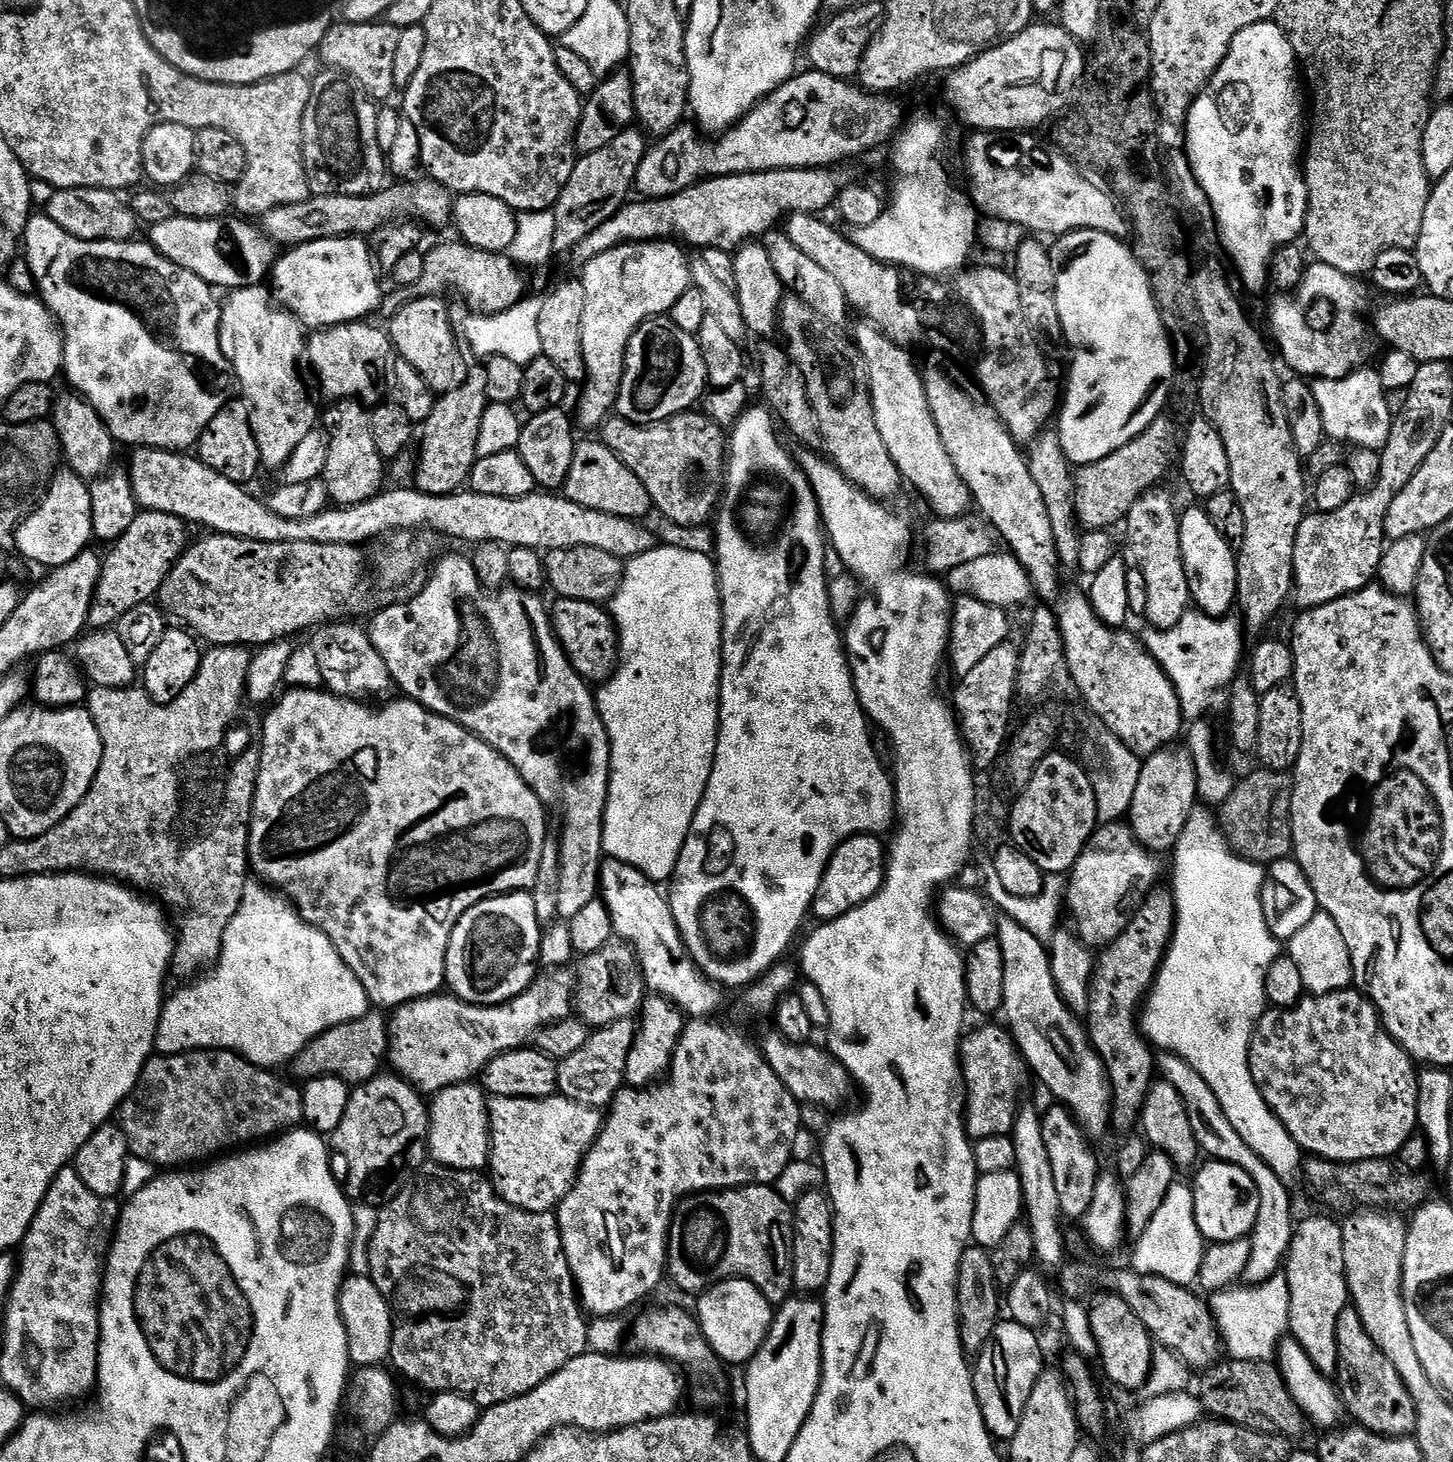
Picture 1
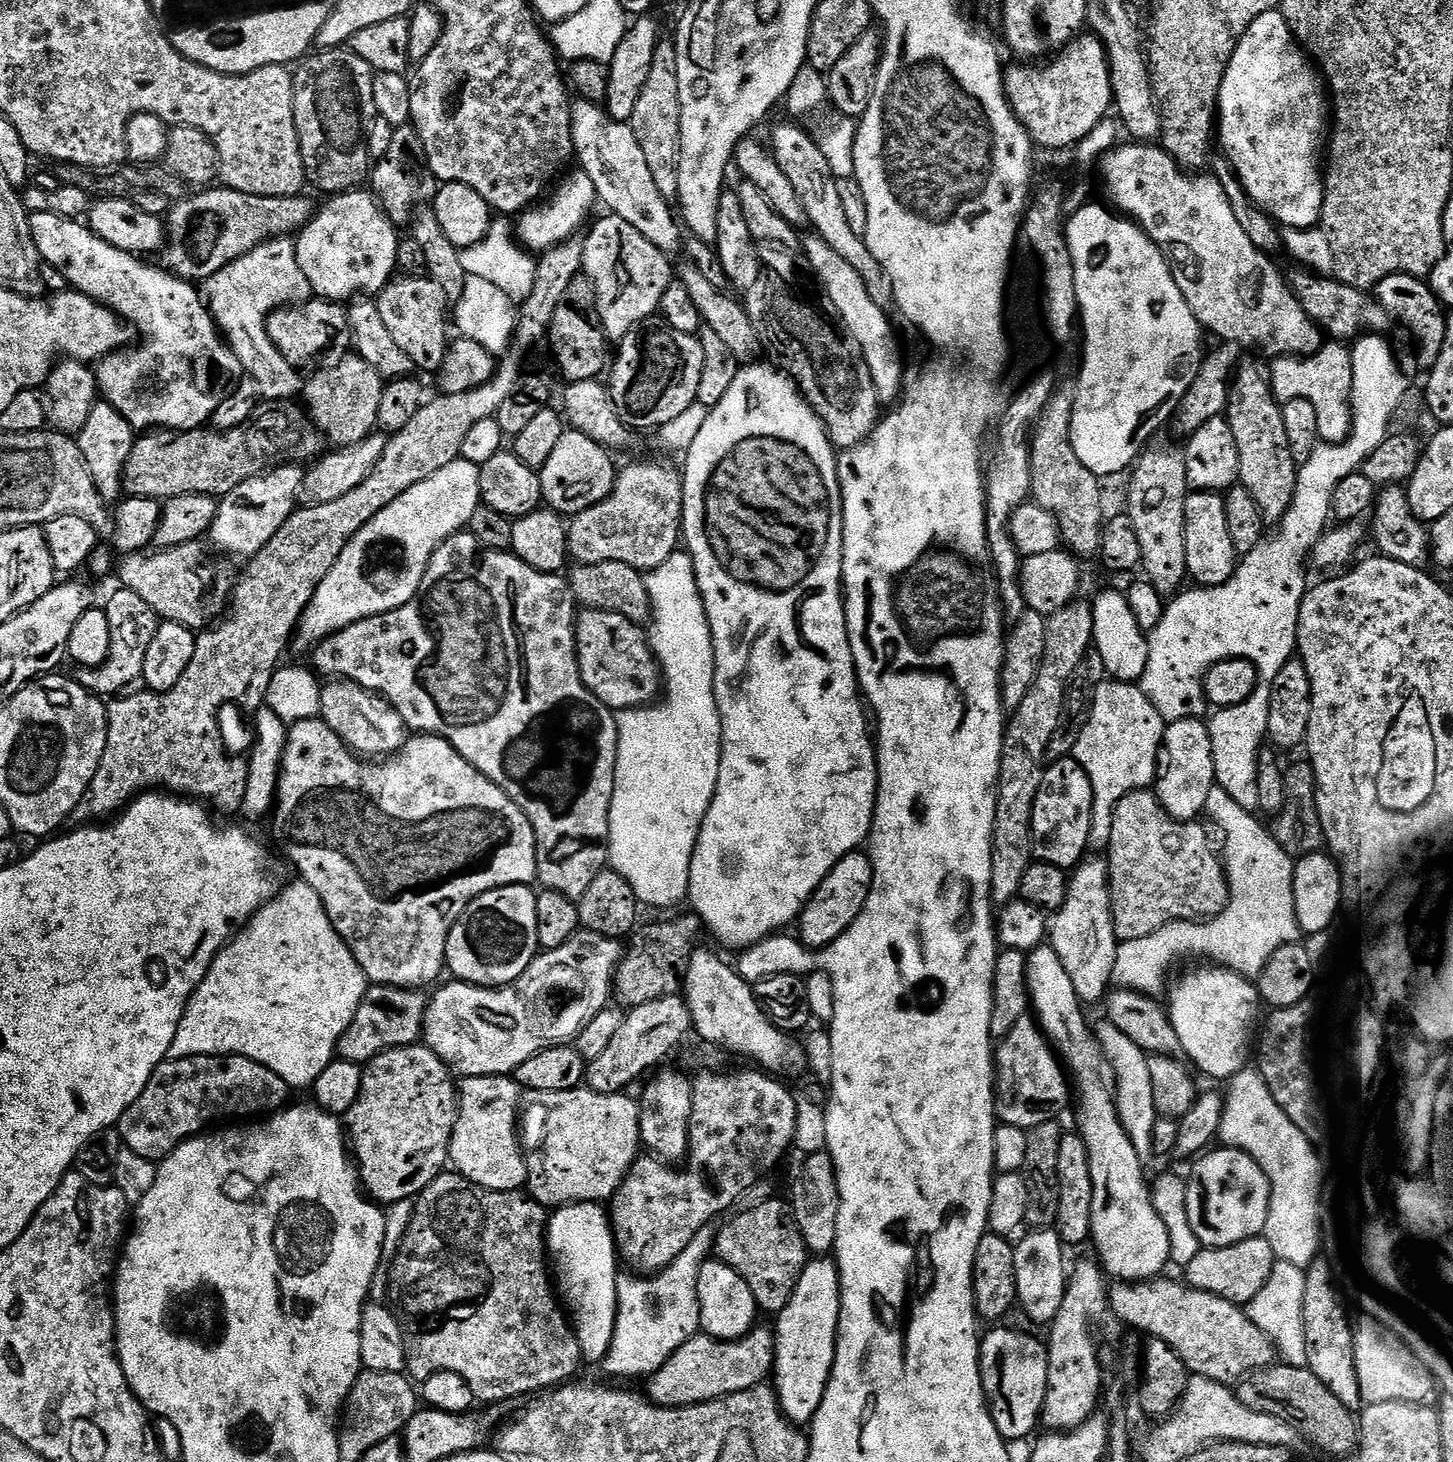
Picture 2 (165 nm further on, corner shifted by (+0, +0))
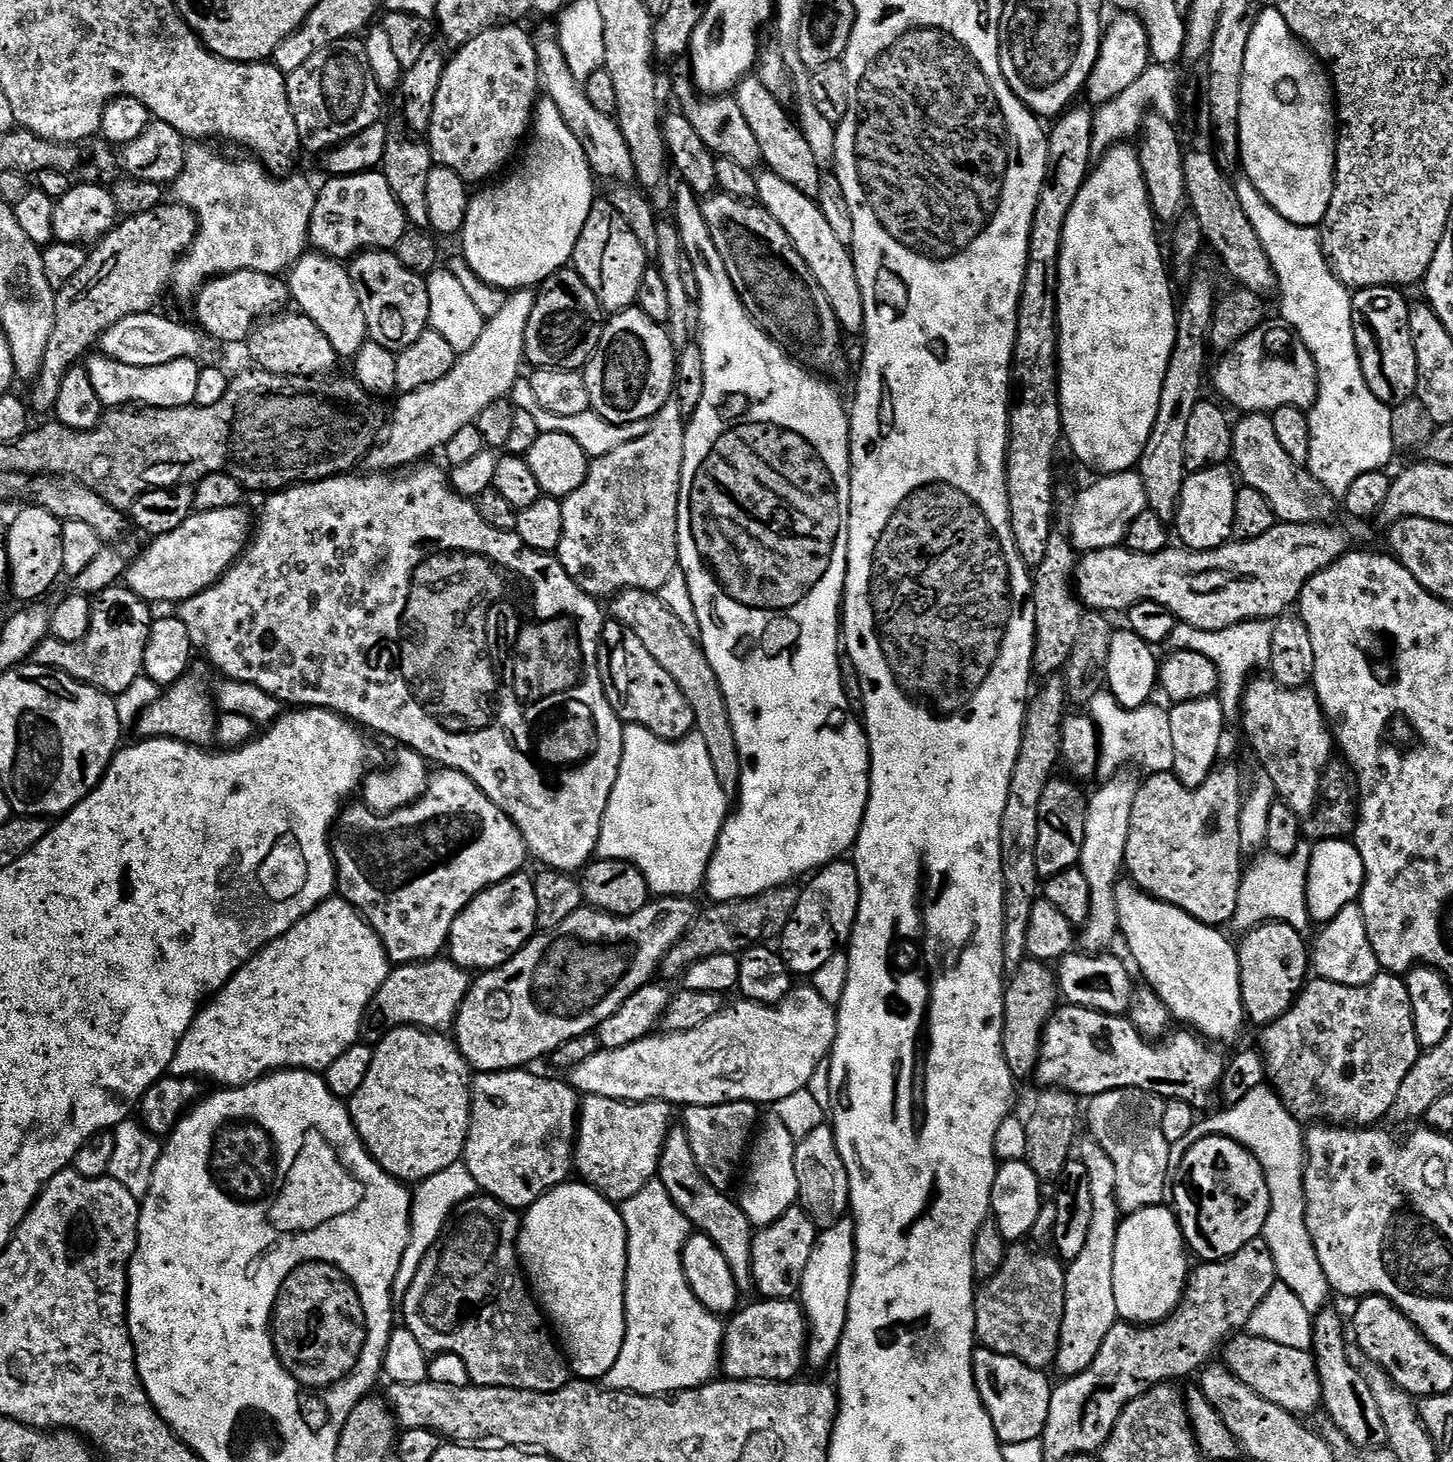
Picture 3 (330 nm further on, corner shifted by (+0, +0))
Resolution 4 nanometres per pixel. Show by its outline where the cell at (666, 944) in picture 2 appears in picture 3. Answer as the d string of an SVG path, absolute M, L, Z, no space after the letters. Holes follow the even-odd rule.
M784 884L769 892L763 892L741 900L722 900L709 903L708 909L701 911L688 933L679 941L660 962L659 975L683 977L695 960L714 956L736 956L748 948L764 946L775 941L784 933L784 927L790 922L798 906L801 889L792 884Z

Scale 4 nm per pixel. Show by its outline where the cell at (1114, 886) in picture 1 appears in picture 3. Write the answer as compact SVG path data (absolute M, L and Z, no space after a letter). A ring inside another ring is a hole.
M1232 764L1217 767L1197 788L1187 788L1171 771L1154 772L1147 778L1145 784L1143 781L1137 787L1134 806L1130 810L1130 834L1124 855L1127 875L1142 891L1180 907L1198 922L1224 926L1236 915L1242 875L1239 812L1245 788L1239 770Z

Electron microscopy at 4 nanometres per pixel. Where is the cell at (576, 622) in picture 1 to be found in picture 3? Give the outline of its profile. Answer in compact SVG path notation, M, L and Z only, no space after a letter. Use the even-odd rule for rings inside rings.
M609 619L600 635L598 666L608 700L621 722L641 724L663 740L683 740L693 735L696 726L694 710L690 710L682 690L678 690L678 682L654 662L650 650L642 646L642 638L638 638L634 630Z

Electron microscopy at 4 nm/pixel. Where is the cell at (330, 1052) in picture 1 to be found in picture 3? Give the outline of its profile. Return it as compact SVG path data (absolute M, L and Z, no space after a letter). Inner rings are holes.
M450 958L422 960L418 964L402 964L393 967L382 986L374 994L374 998L366 1006L360 1035L365 1041L378 1042L388 1035L393 1028L422 1028L425 1030L448 1030L455 1025L456 1016L460 1012L462 1002L470 987L470 976L465 969L459 968Z

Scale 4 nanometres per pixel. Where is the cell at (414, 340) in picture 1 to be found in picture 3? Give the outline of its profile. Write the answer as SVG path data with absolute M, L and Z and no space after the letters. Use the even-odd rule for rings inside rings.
M369 250L351 257L347 265L358 302L365 315L368 336L391 350L403 350L427 331L430 320L428 281L419 272L412 272L392 250Z

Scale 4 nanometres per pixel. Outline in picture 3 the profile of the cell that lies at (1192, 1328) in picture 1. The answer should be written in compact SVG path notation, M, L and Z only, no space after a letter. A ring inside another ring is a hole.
M1236 1334L1223 1345L1222 1363L1240 1381L1266 1402L1292 1413L1297 1418L1308 1418L1321 1407L1324 1395L1318 1374L1316 1358L1309 1350L1294 1350L1294 1346L1281 1346L1251 1334Z

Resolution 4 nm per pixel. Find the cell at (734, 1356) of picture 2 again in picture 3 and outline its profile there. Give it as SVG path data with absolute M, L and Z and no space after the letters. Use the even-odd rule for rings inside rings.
M795 1299L757 1301L749 1308L741 1307L727 1321L720 1358L723 1375L730 1380L795 1381L799 1377L796 1375L806 1368L806 1341L810 1333L804 1309Z

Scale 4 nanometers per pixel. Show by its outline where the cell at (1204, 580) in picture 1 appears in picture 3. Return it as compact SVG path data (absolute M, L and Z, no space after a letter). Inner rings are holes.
M1224 466L1203 468L1202 471L1191 473L1185 479L1174 517L1174 532L1175 535L1176 532L1180 535L1179 543L1183 547L1194 552L1205 552L1211 548L1221 548L1233 539L1232 527L1235 522L1238 484L1233 473L1228 473L1228 470Z

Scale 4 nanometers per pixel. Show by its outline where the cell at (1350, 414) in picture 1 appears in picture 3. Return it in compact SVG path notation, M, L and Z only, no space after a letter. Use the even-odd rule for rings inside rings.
M1279 327L1256 328L1219 359L1214 386L1241 413L1271 414L1282 407L1308 410L1314 405L1318 392L1315 362L1290 328Z

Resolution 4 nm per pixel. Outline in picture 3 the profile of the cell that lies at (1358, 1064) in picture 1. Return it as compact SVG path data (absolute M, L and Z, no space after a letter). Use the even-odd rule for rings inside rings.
M1381 972L1368 984L1362 987L1348 987L1335 984L1329 980L1312 978L1305 983L1301 993L1297 996L1292 1007L1284 1015L1278 1017L1273 1024L1263 1025L1260 1036L1259 1051L1263 1055L1264 1068L1267 1072L1267 1083L1271 1085L1285 1109L1296 1121L1306 1122L1327 1122L1332 1126L1372 1126L1385 1115L1391 1113L1394 1100L1398 1096L1398 1089L1405 1081L1407 1074L1413 1069L1422 1051L1417 1042L1417 1034L1414 1030L1413 1007L1410 1006L1410 996L1407 983L1395 973Z

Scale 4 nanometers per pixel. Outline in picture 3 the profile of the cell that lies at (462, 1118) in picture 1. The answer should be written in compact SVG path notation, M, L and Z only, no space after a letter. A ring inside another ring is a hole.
M509 1070L507 1072L480 1072L472 1082L472 1117L468 1123L468 1137L464 1143L462 1162L470 1170L477 1189L481 1193L501 1200L507 1208L513 1210L527 1210L538 1198L542 1198L552 1188L558 1187L569 1179L574 1172L574 1157L576 1155L576 1129L580 1119L581 1097L571 1083L560 1080L547 1080L544 1076L535 1076L532 1070Z

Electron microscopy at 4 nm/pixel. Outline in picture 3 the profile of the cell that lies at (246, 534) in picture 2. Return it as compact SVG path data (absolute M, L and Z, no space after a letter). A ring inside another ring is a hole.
M237 506L226 509L214 509L209 512L196 512L188 516L178 530L170 530L170 534L157 536L151 541L152 545L141 554L137 560L129 563L128 571L124 573L122 580L128 589L138 599L148 601L149 605L172 604L179 606L184 600L189 600L216 583L233 564L236 563L241 552L246 547L246 536L244 540L244 523L248 516L243 512L243 507Z

